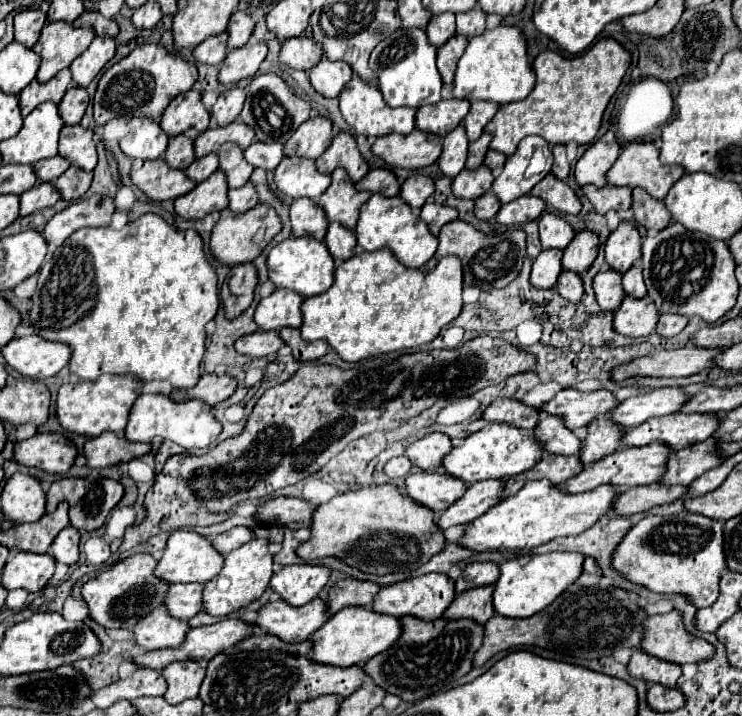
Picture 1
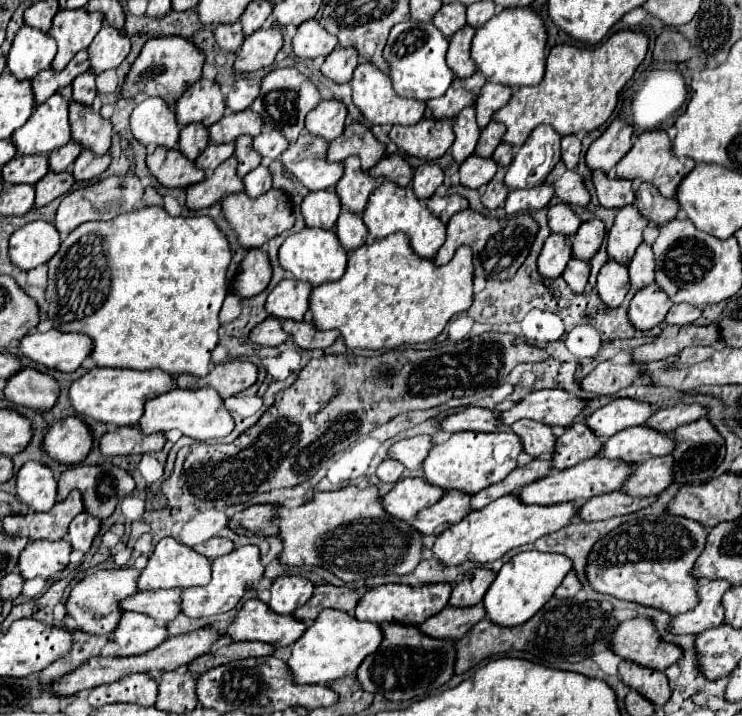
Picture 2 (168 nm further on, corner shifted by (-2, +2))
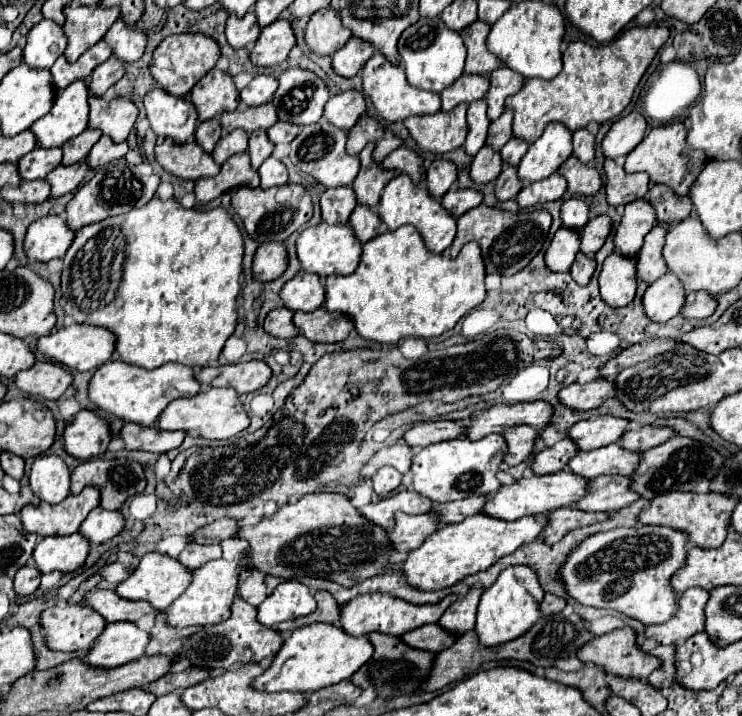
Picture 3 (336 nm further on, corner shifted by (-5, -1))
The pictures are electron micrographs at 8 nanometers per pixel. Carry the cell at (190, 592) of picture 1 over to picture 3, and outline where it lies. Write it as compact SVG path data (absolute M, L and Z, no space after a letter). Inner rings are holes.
M90 590L84 594L82 604L96 610L100 616L104 616L106 622L136 622L142 614L154 612L148 604L130 604L128 600L122 600L114 590Z

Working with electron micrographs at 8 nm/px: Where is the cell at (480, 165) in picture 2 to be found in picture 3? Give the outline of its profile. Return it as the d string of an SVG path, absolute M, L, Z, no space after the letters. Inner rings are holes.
M484 146L472 160L470 176L476 184L488 184L498 178L502 170L502 158L500 152L494 150L492 146Z

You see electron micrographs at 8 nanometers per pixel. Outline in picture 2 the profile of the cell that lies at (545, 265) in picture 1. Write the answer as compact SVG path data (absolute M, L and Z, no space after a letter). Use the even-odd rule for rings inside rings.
M549 235L539 253L537 269L543 279L557 279L565 271L569 259L571 259L571 239Z

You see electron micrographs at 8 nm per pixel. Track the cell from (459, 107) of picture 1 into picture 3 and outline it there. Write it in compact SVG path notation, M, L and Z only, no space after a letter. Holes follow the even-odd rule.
M462 74L450 88L440 92L442 96L442 110L452 110L460 102L474 102L486 96L488 92L488 78L480 74Z

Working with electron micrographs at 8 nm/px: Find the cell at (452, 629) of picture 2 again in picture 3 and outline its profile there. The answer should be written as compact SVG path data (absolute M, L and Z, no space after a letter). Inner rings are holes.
M426 624L414 632L406 632L404 636L400 636L400 640L410 648L428 650L428 652L436 654L436 652L450 648L450 644L456 640L456 636L452 636L450 632L444 632L438 624Z

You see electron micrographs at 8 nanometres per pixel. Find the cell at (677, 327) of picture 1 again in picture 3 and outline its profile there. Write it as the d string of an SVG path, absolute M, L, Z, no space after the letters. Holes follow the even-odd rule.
M690 292L686 296L686 304L682 308L682 314L686 318L708 318L716 310L716 298L708 292Z

